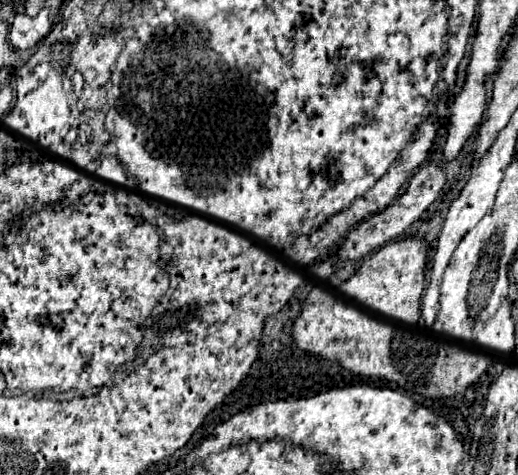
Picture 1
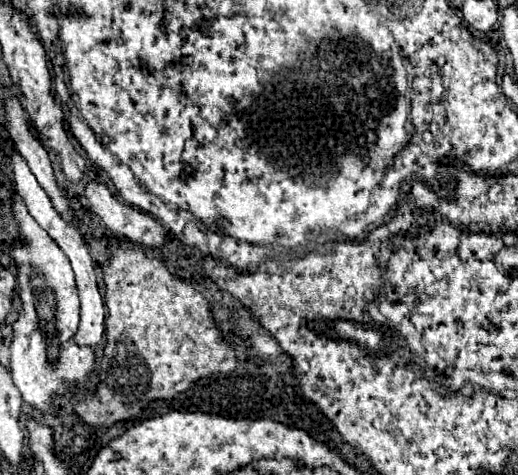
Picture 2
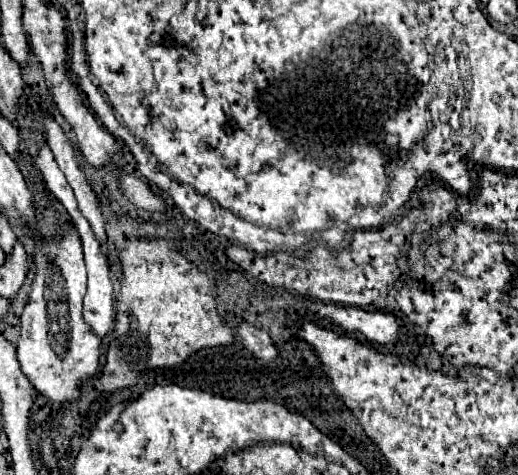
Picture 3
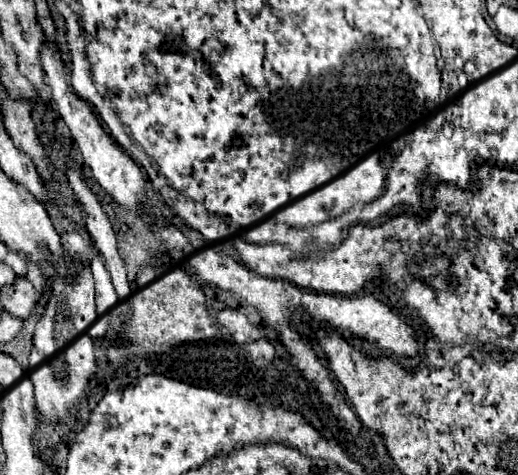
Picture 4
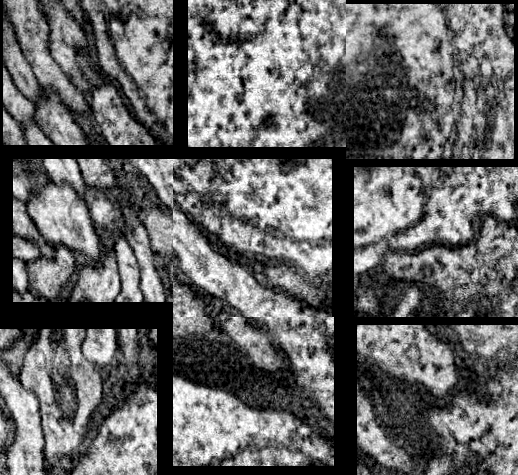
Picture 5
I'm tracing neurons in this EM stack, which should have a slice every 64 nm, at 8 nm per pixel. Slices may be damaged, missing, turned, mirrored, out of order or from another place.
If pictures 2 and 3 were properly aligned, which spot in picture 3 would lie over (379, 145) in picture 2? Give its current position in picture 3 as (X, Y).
(395, 132)

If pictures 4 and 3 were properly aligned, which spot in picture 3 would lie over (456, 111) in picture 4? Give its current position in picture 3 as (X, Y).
(465, 124)

